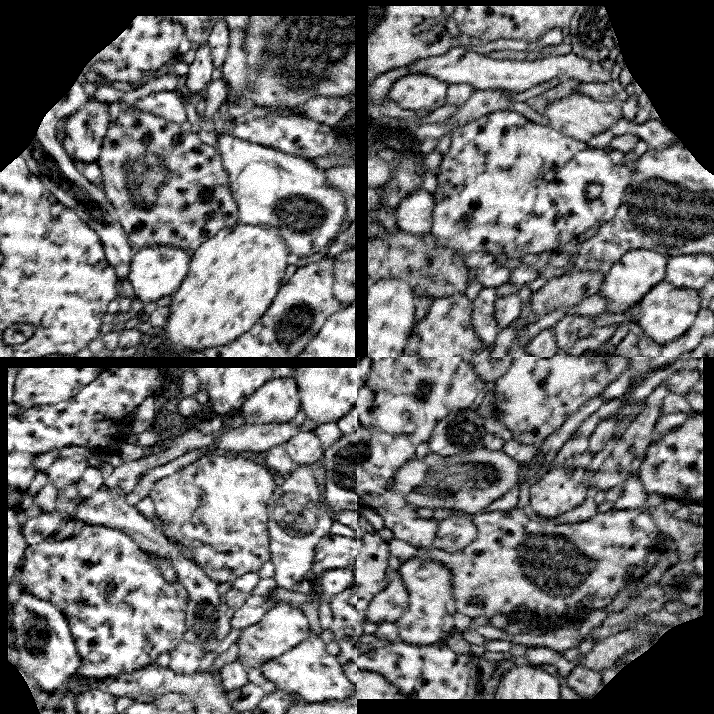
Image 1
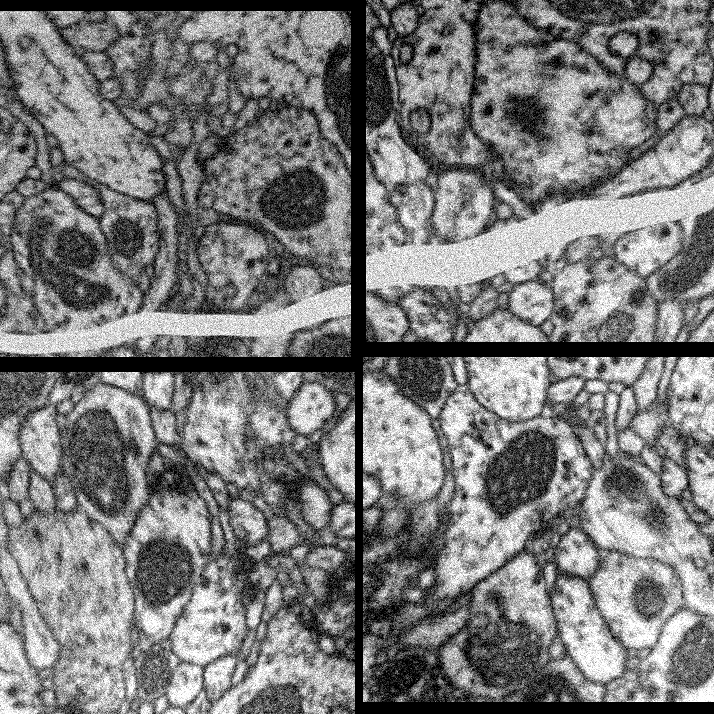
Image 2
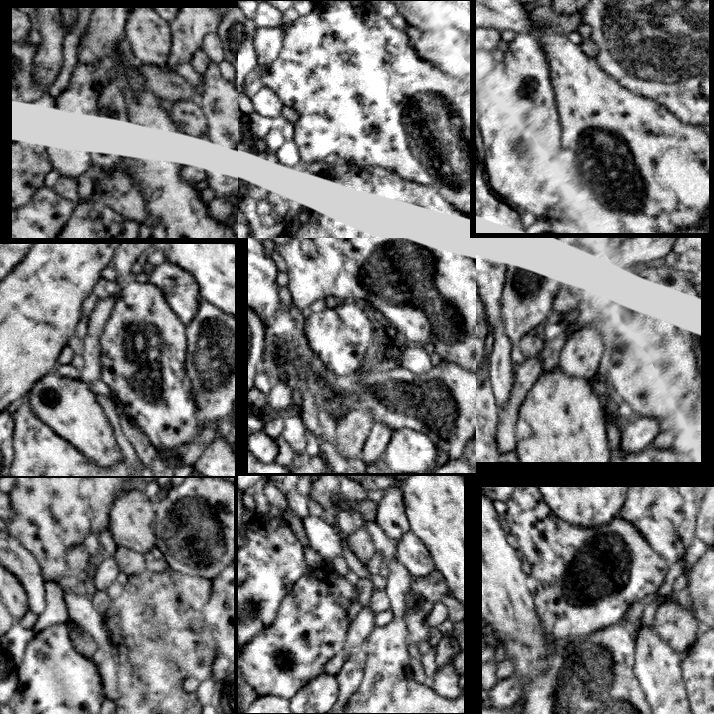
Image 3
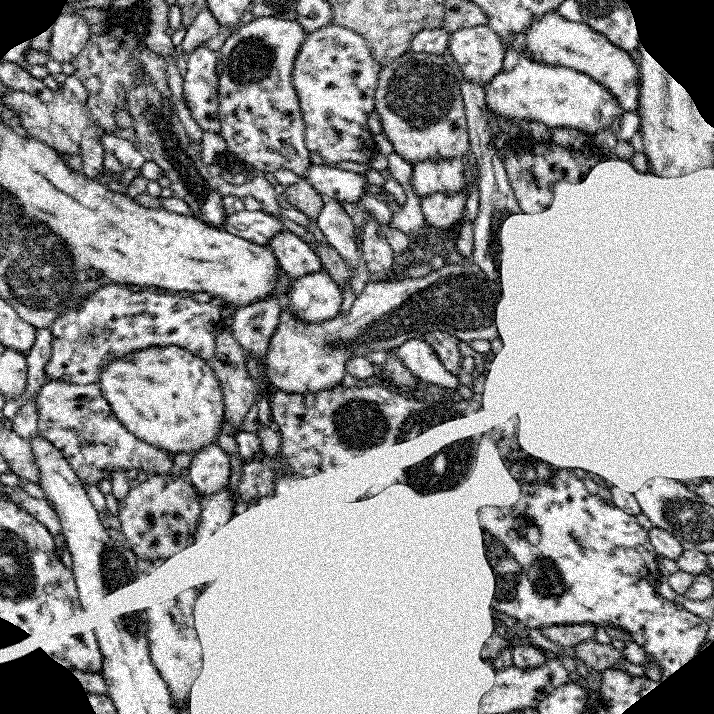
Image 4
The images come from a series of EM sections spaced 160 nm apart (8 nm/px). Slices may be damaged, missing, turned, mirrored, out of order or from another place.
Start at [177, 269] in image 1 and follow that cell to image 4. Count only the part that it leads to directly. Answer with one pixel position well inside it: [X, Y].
[209, 472]

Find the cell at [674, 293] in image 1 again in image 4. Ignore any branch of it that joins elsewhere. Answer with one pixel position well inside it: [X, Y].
[230, 0]

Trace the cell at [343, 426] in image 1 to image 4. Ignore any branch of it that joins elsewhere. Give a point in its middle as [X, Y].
[317, 296]

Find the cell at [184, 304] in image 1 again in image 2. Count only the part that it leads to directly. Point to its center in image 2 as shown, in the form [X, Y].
[510, 377]

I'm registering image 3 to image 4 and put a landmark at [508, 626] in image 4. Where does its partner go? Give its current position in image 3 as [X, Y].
[452, 65]

